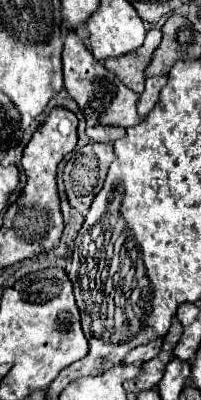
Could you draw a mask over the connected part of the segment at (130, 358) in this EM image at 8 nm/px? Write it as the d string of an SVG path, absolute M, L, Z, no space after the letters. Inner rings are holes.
M157 338L149 344L143 344L135 350L131 350L131 354L127 354L127 358L123 362L147 362L161 352L161 346L163 346L163 338Z

